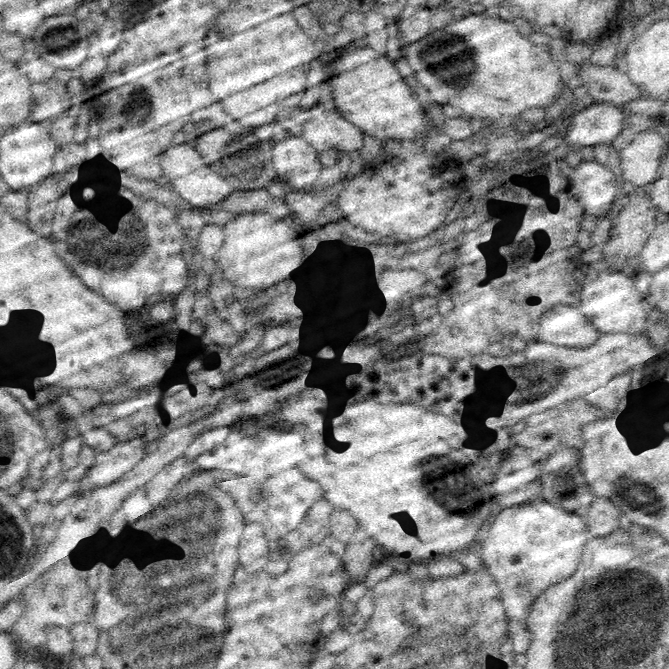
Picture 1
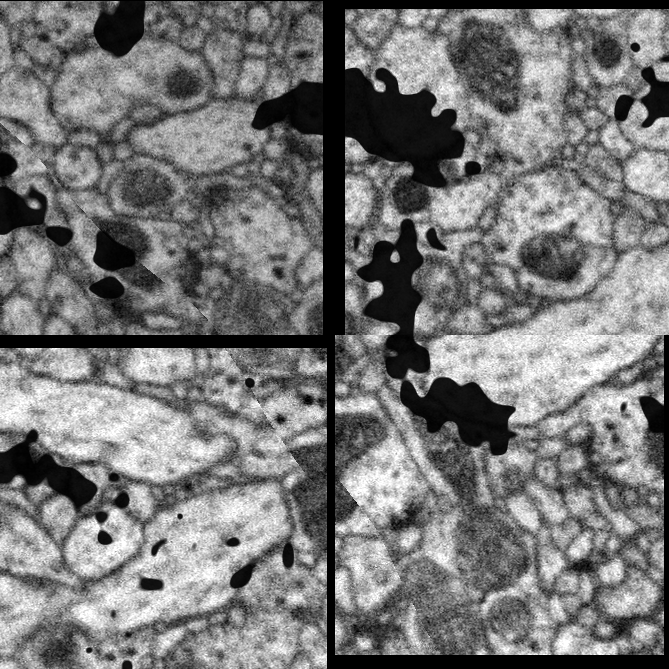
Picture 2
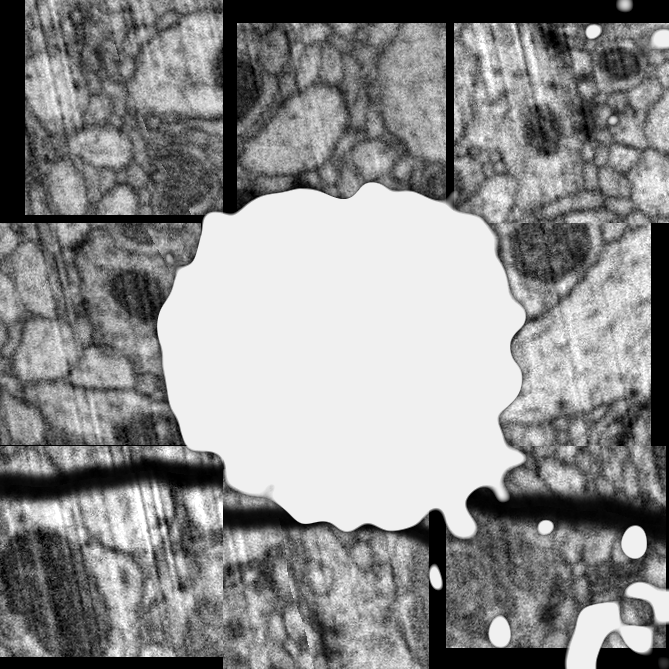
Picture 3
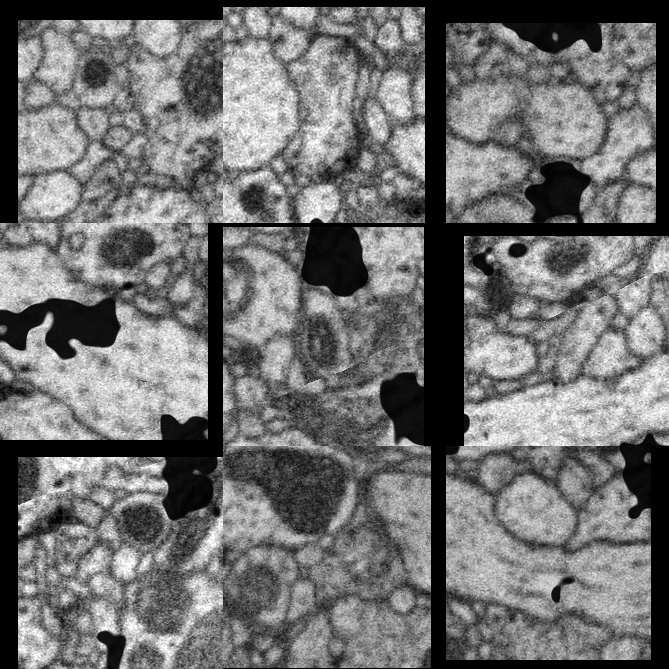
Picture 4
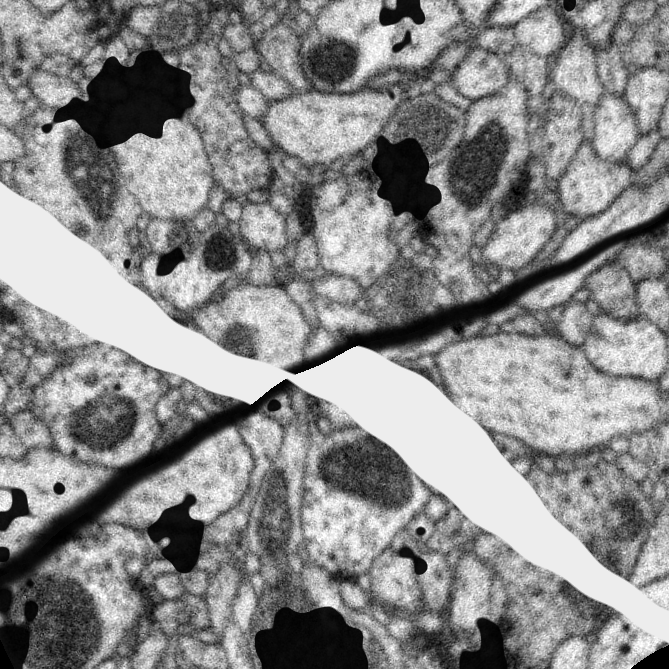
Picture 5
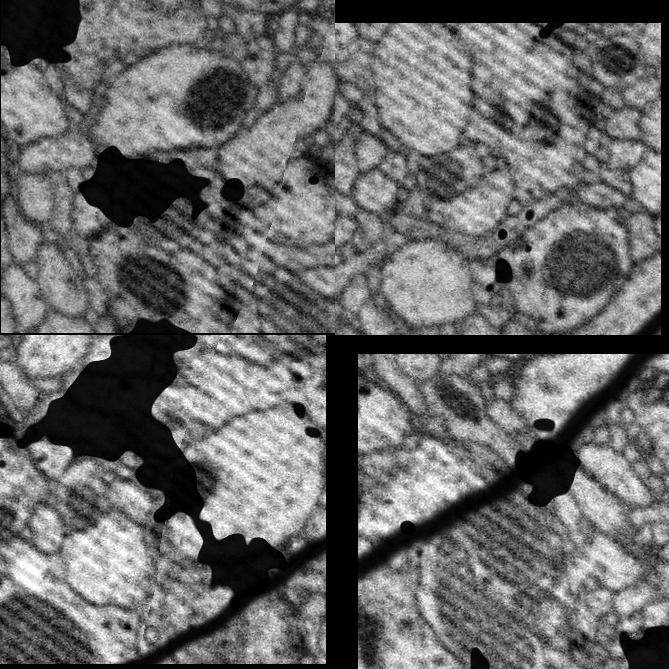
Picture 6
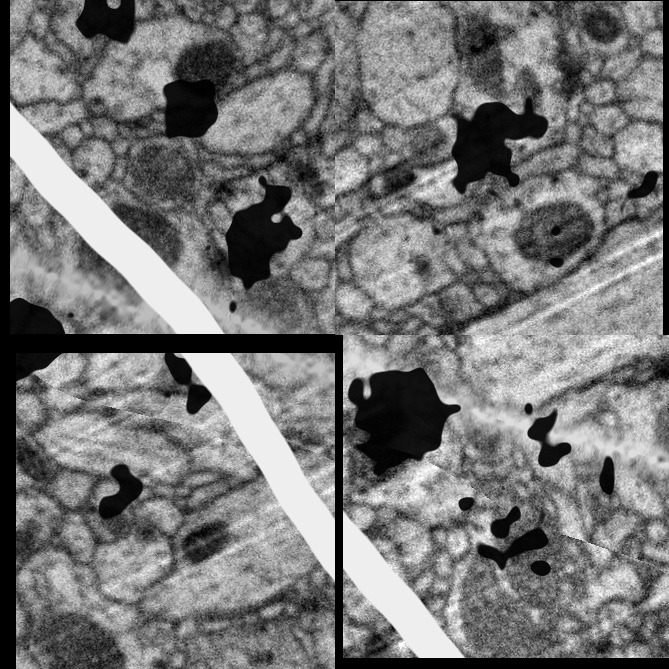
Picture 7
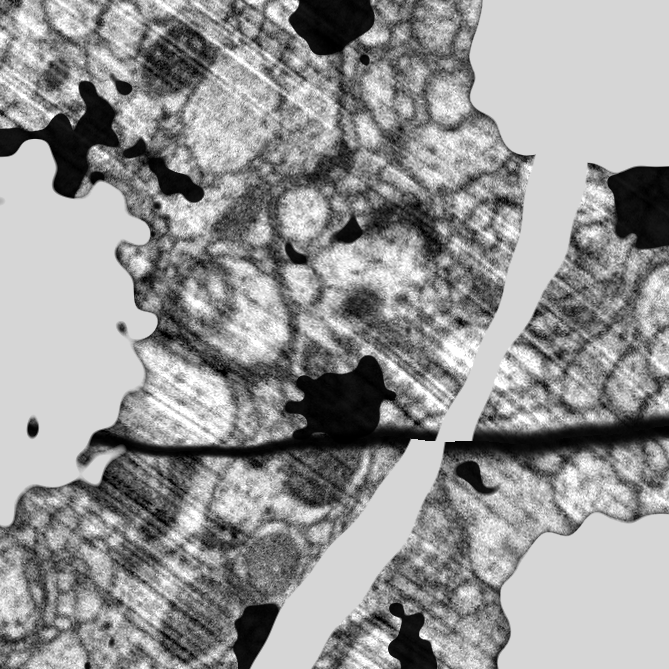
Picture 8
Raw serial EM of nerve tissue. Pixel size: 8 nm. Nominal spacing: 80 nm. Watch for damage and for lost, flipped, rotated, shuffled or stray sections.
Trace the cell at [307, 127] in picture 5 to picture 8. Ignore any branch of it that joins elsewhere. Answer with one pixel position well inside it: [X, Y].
[437, 160]

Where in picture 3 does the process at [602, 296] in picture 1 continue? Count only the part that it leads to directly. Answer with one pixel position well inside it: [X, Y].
[49, 348]

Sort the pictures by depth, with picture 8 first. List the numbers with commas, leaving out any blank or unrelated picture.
8, 4, 2, 5, 7, 6, 3, 1

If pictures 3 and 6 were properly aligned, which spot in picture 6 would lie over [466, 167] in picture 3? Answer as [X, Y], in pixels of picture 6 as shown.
[468, 157]

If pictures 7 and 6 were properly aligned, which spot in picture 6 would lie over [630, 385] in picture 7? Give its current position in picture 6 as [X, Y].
[643, 392]

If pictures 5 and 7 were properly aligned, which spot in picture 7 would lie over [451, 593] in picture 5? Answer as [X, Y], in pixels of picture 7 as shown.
[347, 614]

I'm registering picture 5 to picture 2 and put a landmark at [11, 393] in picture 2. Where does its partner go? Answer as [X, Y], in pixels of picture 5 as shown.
[656, 189]

